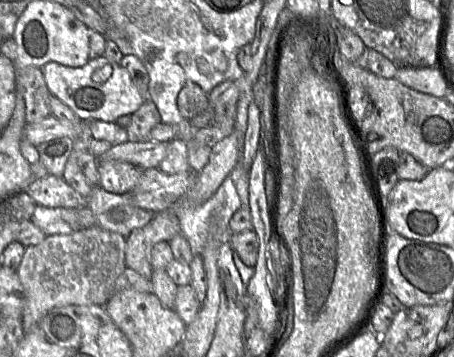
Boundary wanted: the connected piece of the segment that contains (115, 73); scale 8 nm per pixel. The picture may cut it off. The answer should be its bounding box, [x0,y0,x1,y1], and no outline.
[41,55,147,122]

